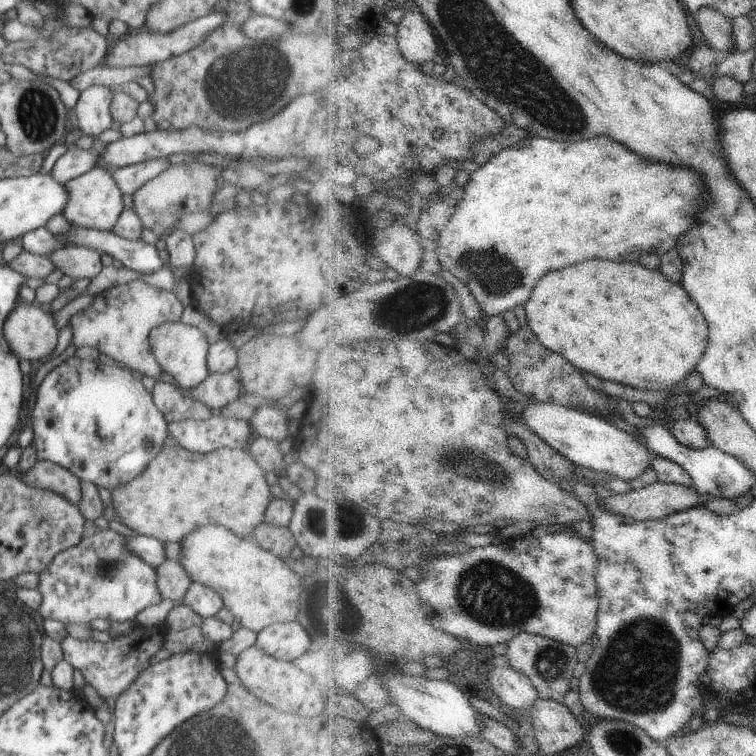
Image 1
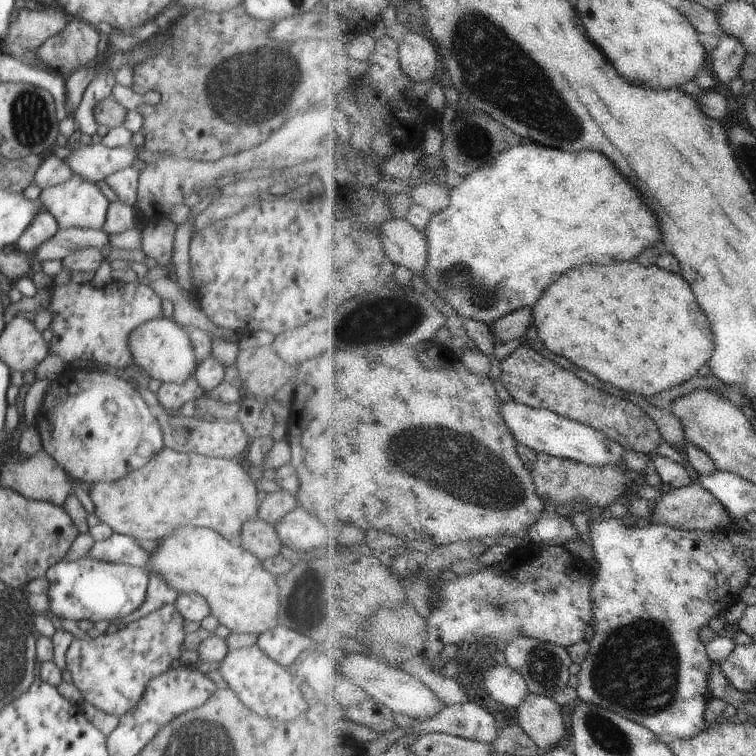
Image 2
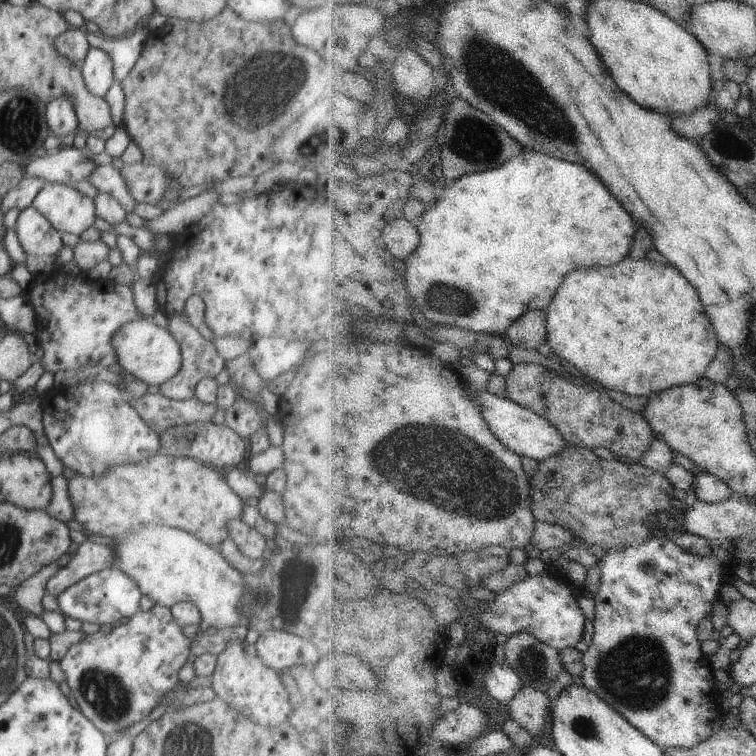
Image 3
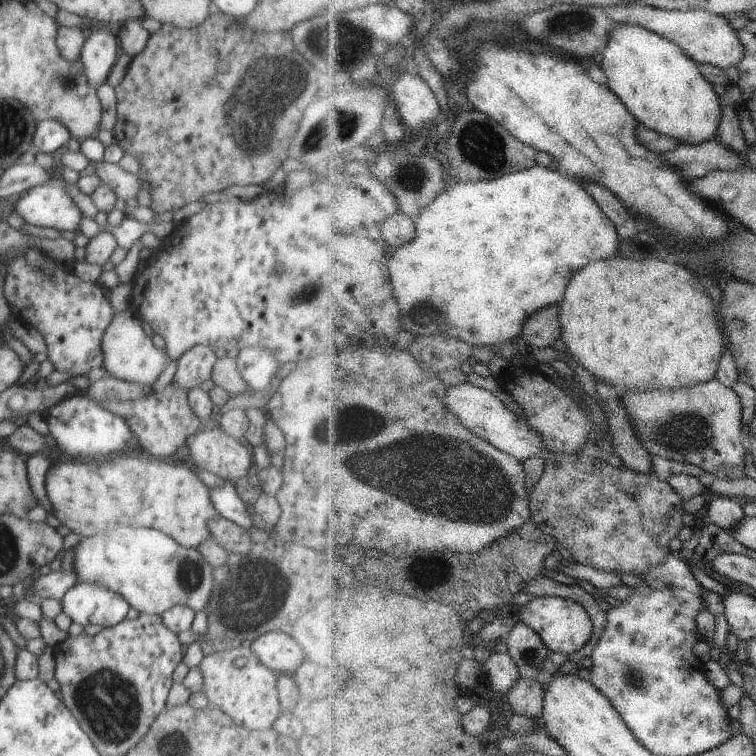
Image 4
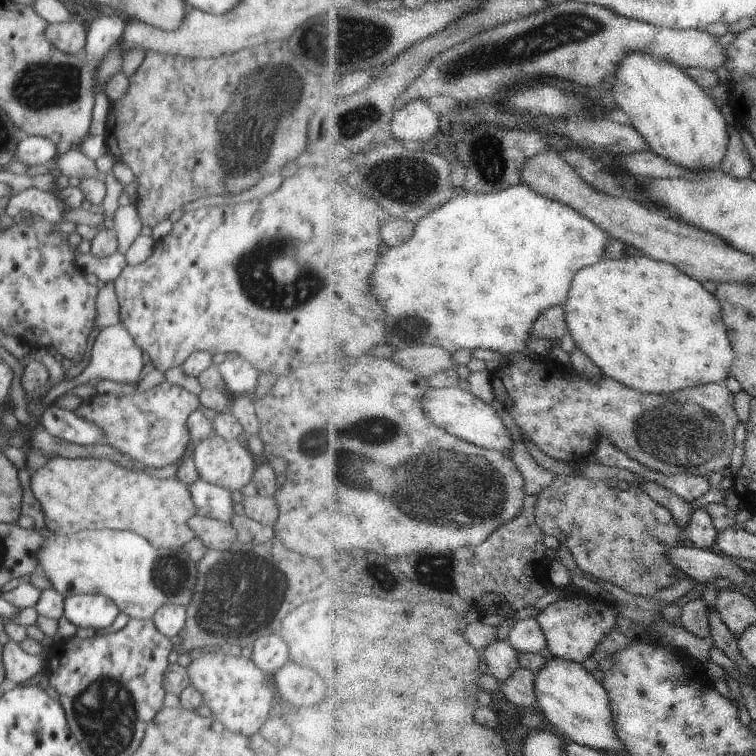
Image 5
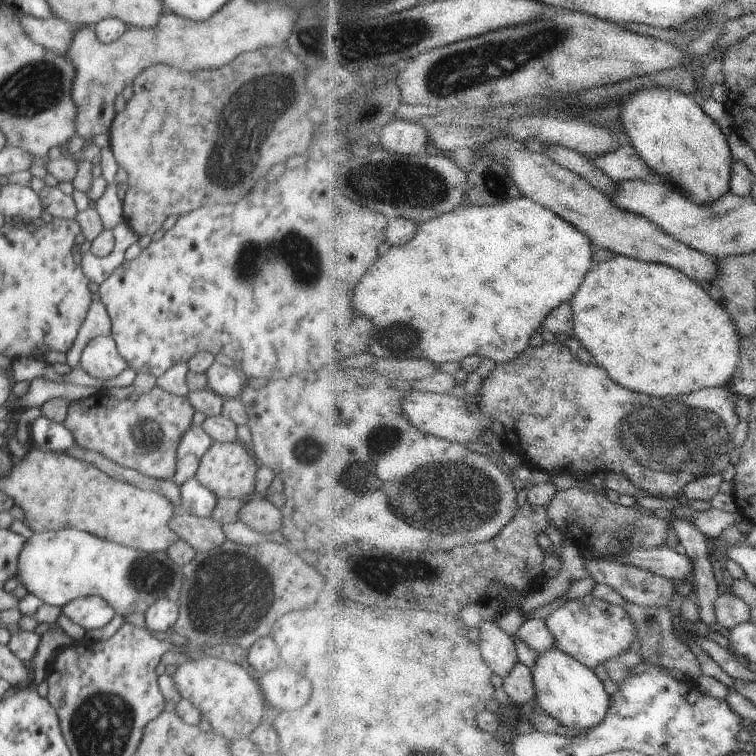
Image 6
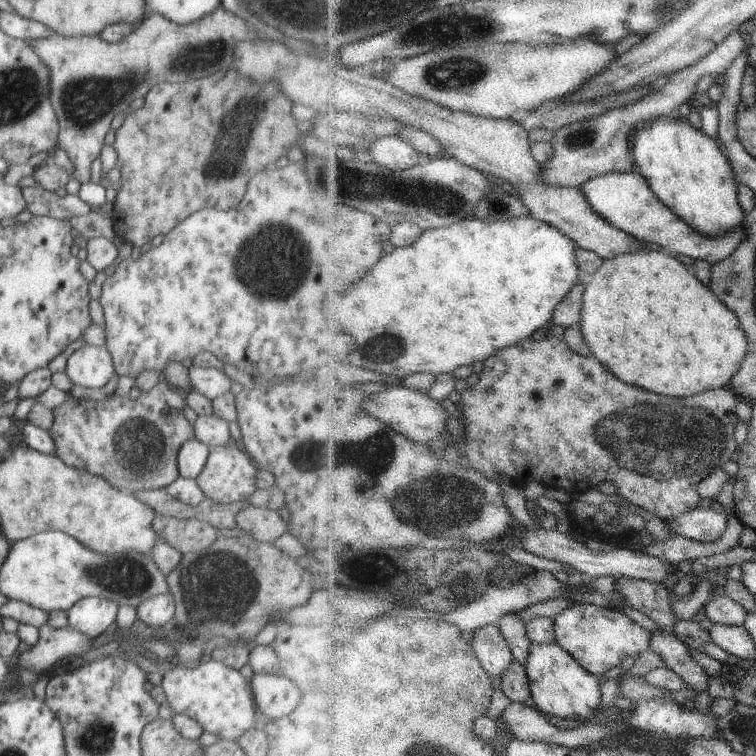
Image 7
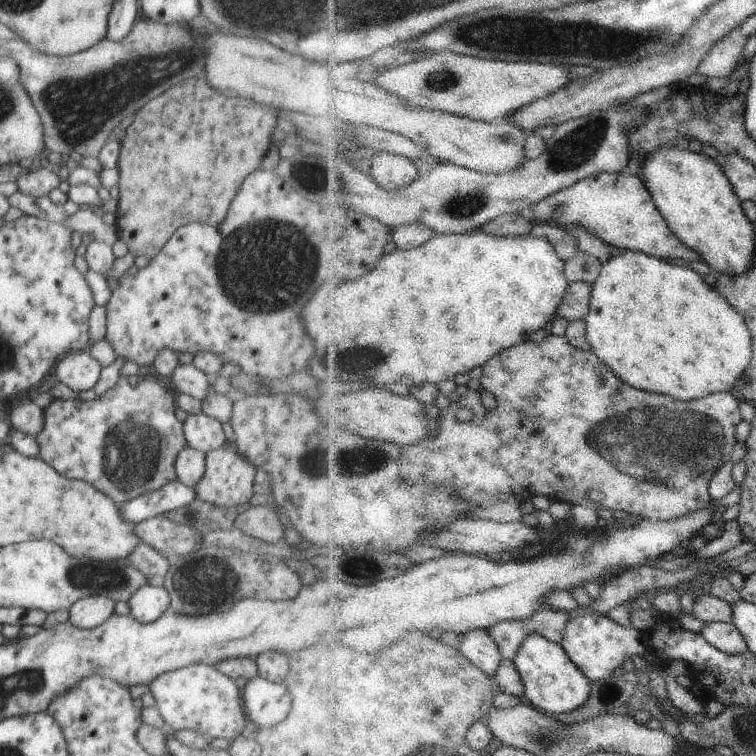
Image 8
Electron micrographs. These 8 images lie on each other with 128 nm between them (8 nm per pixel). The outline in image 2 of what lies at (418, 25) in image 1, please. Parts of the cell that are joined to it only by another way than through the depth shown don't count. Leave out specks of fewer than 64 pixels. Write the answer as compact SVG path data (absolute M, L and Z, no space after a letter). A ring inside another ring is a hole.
M408 32L401 44L401 63L415 82L435 82L438 71L438 50L422 34Z

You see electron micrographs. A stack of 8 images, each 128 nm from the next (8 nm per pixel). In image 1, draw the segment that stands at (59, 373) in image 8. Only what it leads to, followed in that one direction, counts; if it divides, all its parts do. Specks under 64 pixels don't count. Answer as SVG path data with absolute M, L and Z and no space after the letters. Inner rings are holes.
M172 321L159 324L149 336L149 345L160 368L172 376L182 388L195 389L210 375L207 367L209 344L206 336L196 327Z

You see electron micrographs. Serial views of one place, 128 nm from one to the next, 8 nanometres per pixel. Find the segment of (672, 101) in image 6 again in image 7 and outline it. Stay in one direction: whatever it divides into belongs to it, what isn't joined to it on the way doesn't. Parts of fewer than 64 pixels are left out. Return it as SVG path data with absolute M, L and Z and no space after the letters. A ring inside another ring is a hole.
M677 114L662 116L658 120L652 120L648 126L638 128L633 157L641 169L640 174L650 180L654 192L662 198L667 208L682 216L694 231L704 237L720 239L744 227L747 222L748 214L741 206L739 198L740 183L724 146L720 146L716 138L708 136L706 130L696 130L690 126L688 120L680 119Z

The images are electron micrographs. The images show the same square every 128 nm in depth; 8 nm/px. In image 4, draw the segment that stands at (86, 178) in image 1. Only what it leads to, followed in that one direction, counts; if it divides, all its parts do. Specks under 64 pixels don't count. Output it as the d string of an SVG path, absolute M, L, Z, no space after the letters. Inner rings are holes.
M42 184L27 190L15 201L15 212L34 226L79 232L80 209L62 186Z

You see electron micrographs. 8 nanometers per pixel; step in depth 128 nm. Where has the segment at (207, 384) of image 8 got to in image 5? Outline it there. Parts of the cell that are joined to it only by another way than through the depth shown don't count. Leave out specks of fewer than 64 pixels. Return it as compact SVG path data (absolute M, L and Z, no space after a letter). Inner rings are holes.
M228 354L225 360L217 365L217 369L224 381L225 388L230 397L240 394L252 395L259 383L261 383L260 371L255 369L254 364L246 362L240 355Z

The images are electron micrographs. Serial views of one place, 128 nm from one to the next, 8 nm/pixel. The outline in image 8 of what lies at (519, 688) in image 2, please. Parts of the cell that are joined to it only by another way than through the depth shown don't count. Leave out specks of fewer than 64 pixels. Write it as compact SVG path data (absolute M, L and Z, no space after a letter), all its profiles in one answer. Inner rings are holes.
M480 628L466 634L460 646L462 654L470 658L478 668L482 668L486 674L494 678L504 662L504 654L496 640L492 638L492 632Z

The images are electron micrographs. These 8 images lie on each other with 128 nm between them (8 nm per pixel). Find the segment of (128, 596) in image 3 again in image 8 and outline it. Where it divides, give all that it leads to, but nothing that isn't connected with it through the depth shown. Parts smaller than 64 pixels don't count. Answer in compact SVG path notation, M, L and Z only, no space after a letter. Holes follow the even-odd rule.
M95 595L79 599L69 609L69 622L80 629L102 626L115 612L115 603L110 597Z

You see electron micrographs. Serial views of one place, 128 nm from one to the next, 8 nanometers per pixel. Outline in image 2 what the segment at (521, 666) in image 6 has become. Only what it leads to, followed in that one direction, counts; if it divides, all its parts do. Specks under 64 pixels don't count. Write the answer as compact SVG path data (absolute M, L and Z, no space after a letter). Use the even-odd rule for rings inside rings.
M530 693L517 710L522 725L544 752L559 746L562 738L568 736L568 722L562 713L562 706L553 697Z

